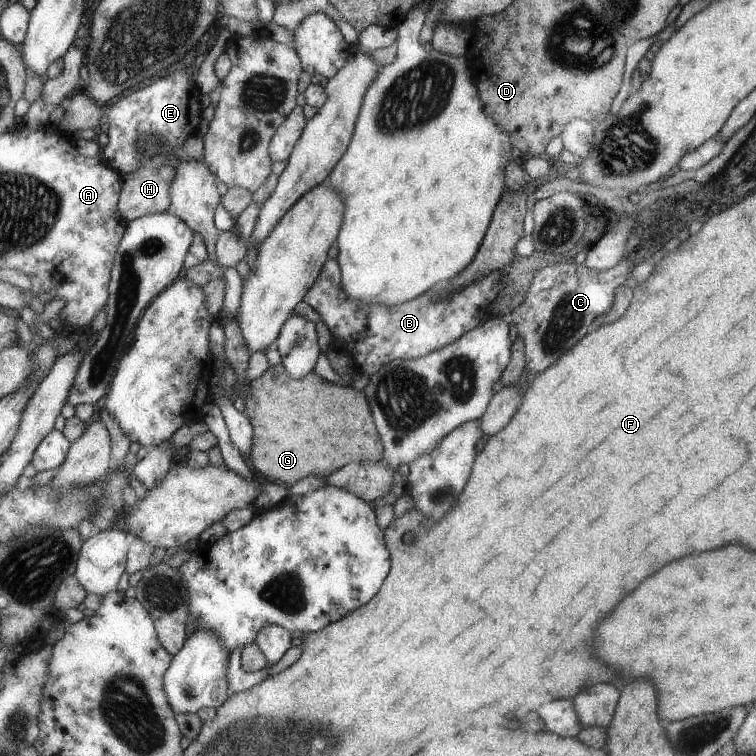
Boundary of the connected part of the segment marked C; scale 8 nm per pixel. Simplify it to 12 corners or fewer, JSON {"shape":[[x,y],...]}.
{"shape":[[565,262],[533,274],[507,314],[525,374],[551,366],[632,277]]}

